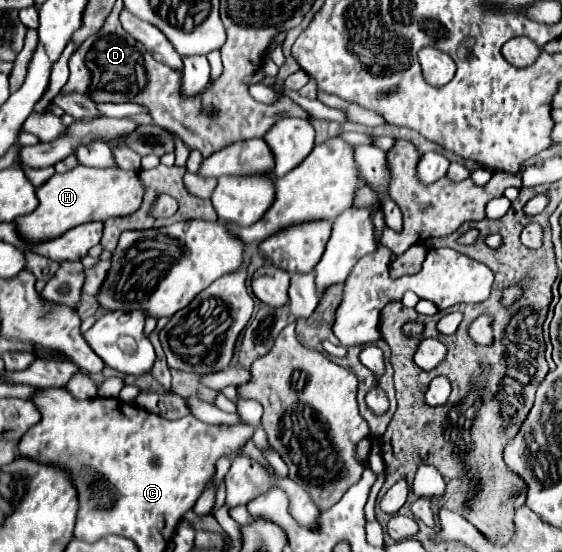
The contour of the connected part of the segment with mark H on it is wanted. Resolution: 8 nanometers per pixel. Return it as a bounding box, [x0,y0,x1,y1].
[16,166,144,240]

